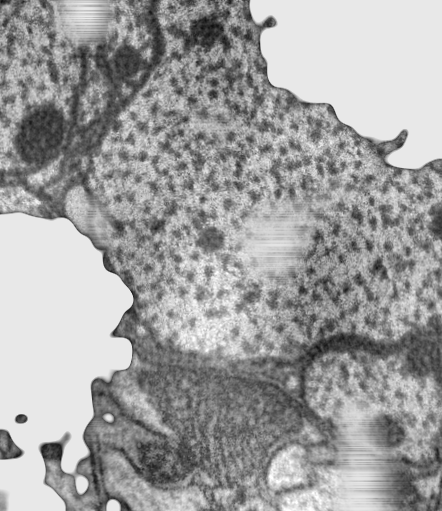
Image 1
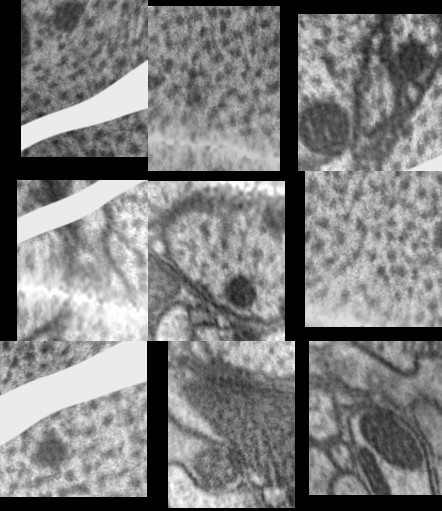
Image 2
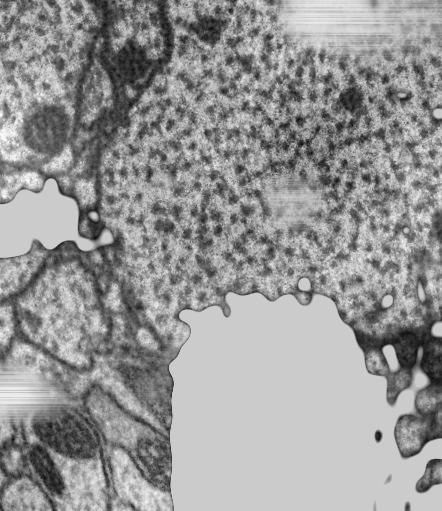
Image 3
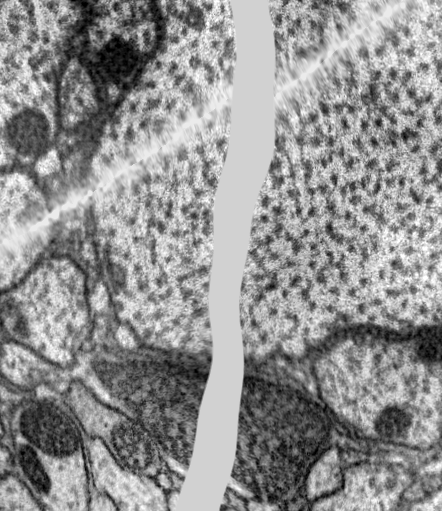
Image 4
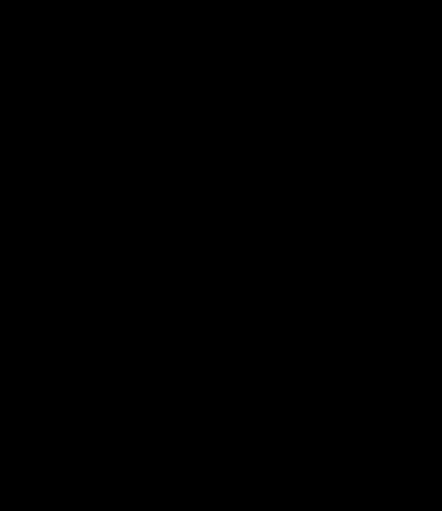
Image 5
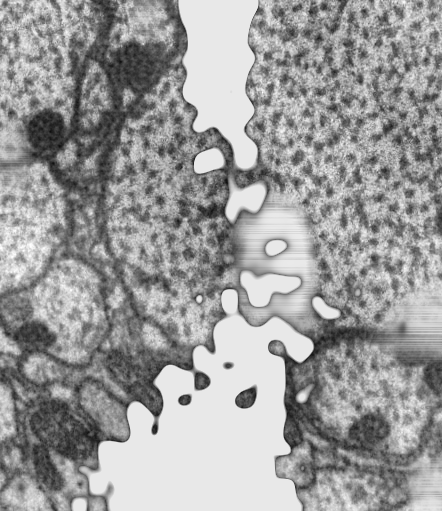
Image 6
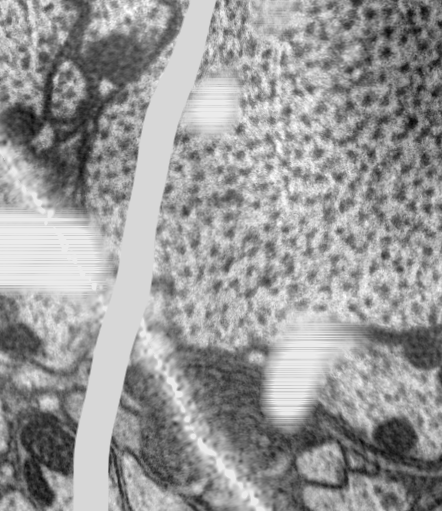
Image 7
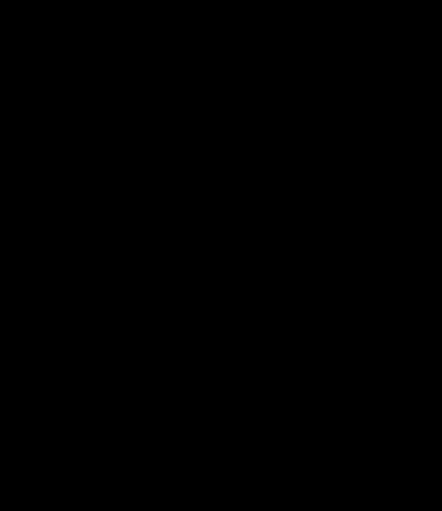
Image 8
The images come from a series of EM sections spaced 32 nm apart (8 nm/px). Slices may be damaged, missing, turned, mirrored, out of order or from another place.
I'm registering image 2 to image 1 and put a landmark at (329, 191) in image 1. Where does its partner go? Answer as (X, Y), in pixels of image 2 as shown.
(334, 199)

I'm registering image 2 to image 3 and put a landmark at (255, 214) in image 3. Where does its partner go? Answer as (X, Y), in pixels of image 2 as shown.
(238, 73)

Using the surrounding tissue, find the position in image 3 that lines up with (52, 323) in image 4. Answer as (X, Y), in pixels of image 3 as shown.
(66, 325)

